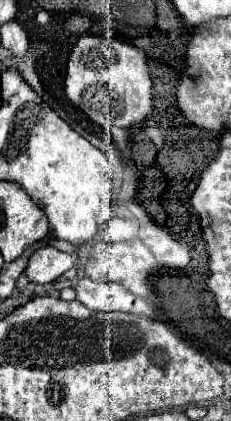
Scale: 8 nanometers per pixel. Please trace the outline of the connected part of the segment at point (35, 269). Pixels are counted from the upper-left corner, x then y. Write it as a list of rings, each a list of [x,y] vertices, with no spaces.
[[[42,246],[38,248],[26,266],[26,276],[34,284],[48,284],[60,278],[66,270],[70,270],[78,260],[78,254],[72,252],[60,252],[52,246]]]

